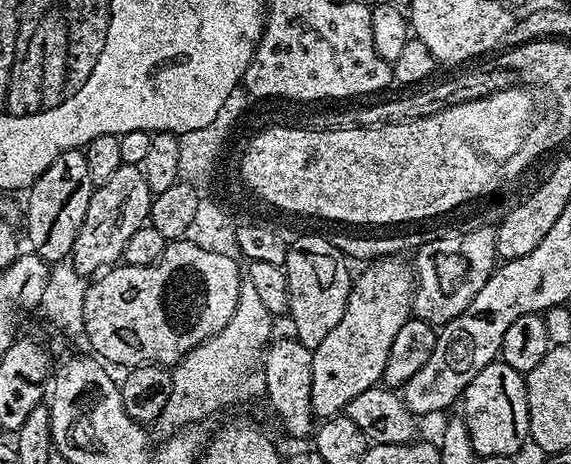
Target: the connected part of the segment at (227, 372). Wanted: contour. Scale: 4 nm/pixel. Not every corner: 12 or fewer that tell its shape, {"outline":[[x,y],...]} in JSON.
{"outline":[[241,282],[234,317],[171,368],[164,437],[266,392],[274,317]]}

